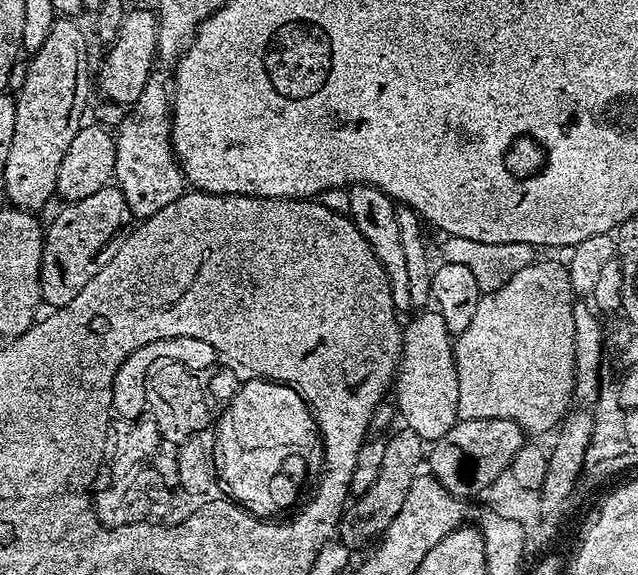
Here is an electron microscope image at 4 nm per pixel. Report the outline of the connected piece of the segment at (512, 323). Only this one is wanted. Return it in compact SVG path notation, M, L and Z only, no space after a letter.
M533 260L522 272L510 276L502 288L480 295L474 312L454 338L460 418L514 420L529 435L551 435L559 427L574 402L573 301L568 267L563 261Z

